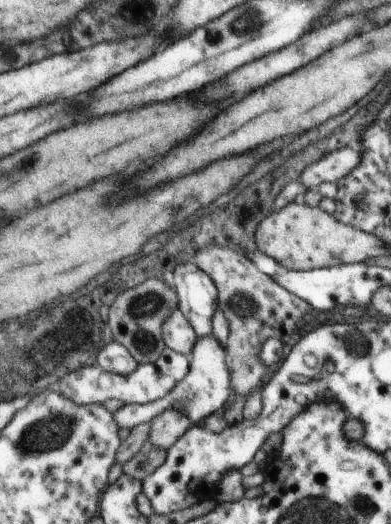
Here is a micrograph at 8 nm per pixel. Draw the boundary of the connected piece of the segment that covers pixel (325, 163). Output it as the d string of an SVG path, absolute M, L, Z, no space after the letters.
M339 148L325 154L325 160L321 158L319 162L305 168L297 178L297 182L303 184L306 189L316 188L323 181L336 184L337 180L349 175L357 164L360 164L360 154L357 154L357 150Z

